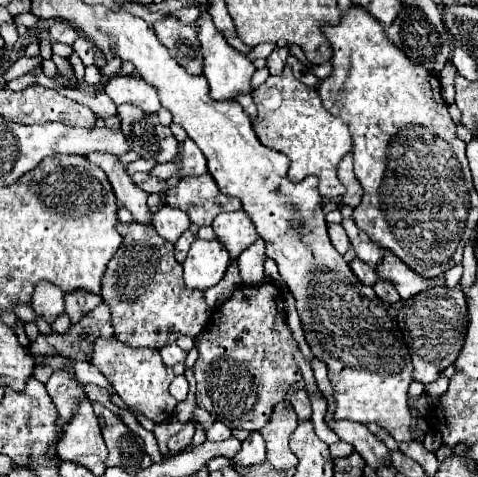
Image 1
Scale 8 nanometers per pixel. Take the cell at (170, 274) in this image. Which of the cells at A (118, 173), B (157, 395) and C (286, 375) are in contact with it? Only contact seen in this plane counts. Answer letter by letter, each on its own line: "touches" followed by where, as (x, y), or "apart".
A: touches (141, 223)
B: touches (134, 347)
C: touches (203, 328)

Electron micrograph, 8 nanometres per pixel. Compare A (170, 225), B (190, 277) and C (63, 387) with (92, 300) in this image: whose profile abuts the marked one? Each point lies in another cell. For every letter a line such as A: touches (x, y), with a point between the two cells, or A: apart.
A: apart
B: apart
C: apart

